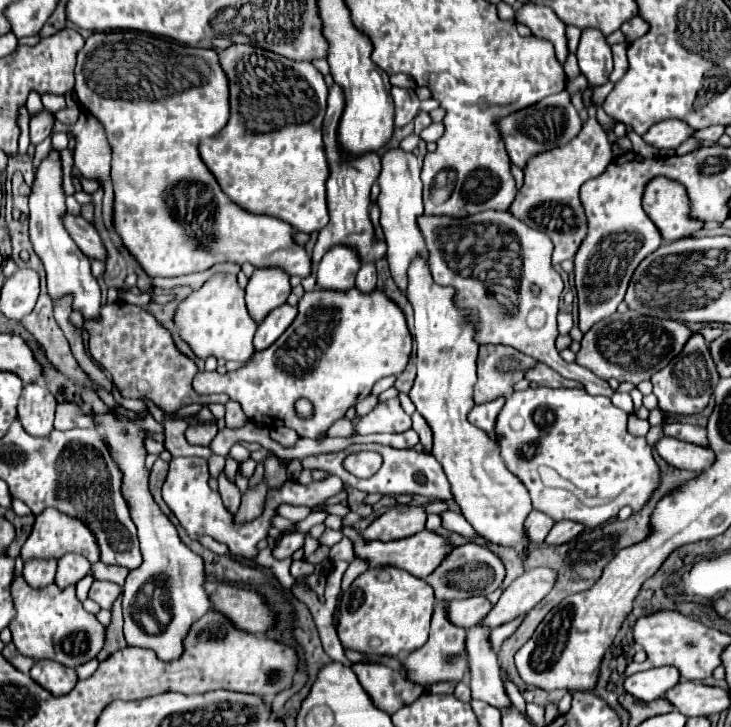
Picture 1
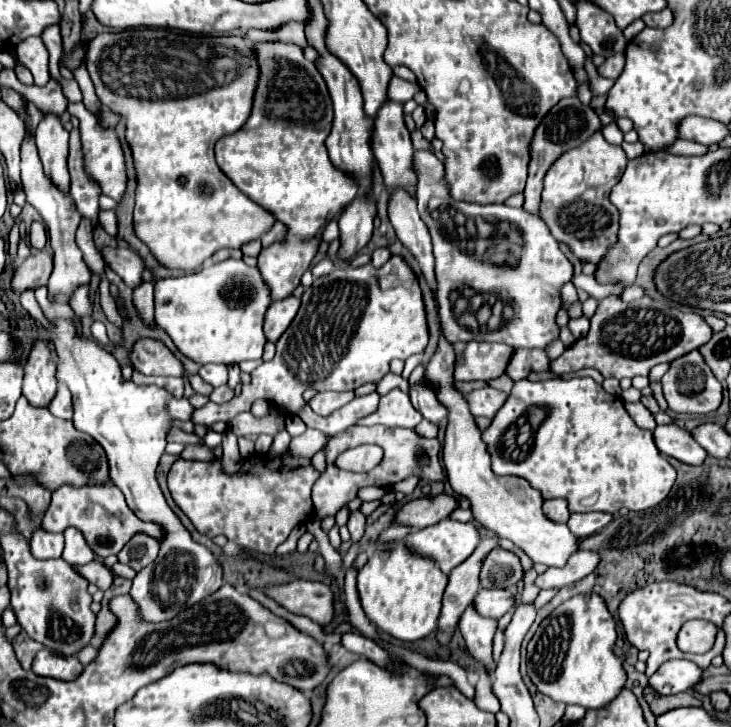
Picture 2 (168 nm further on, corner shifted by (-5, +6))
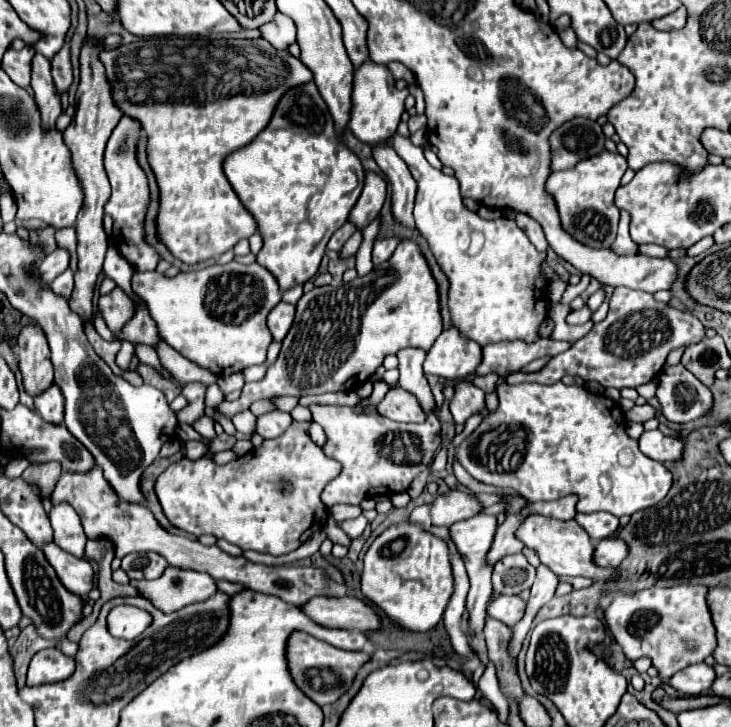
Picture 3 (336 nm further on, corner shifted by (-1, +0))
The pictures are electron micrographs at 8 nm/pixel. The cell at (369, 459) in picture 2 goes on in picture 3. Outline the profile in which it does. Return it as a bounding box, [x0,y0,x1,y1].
[155,422,341,556]

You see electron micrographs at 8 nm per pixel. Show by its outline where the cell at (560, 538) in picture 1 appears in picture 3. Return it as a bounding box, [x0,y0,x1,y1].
[575,512,619,542]

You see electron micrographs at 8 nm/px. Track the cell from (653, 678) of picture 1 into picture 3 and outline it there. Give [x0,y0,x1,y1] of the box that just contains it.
[667,664,715,696]

